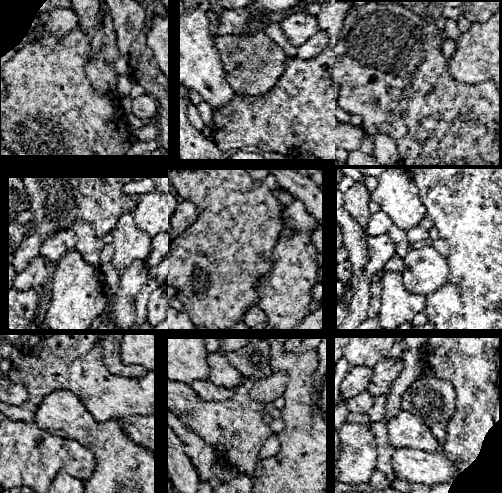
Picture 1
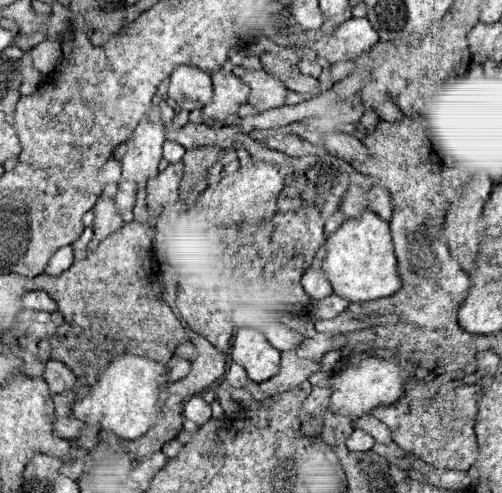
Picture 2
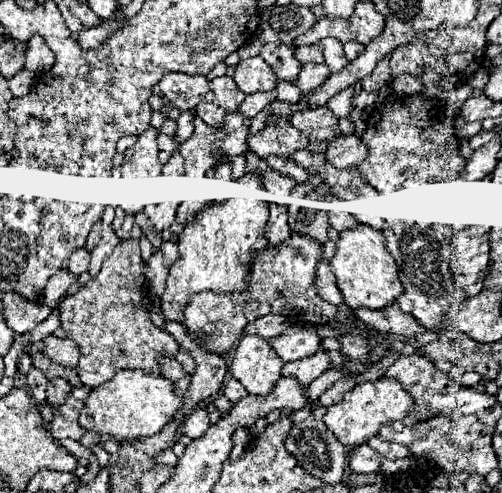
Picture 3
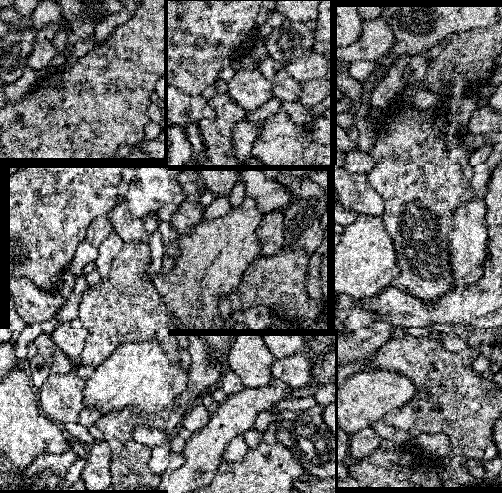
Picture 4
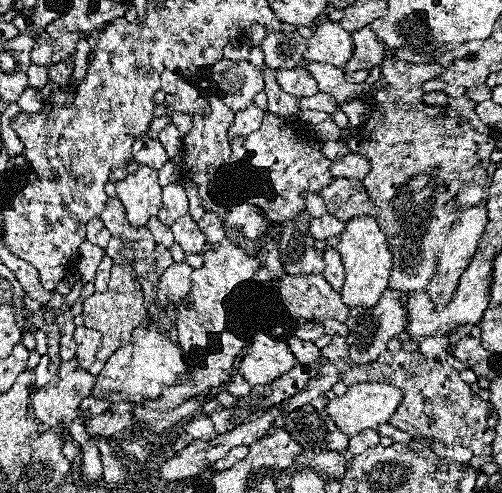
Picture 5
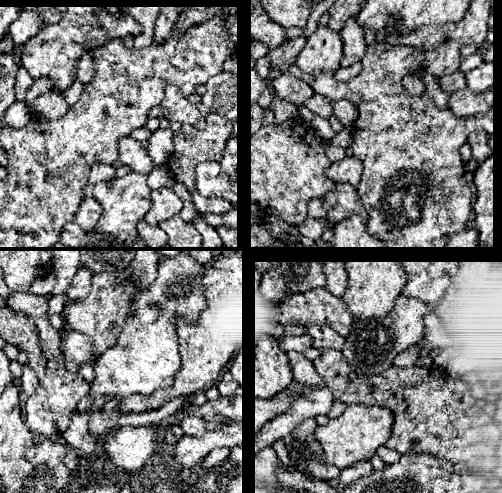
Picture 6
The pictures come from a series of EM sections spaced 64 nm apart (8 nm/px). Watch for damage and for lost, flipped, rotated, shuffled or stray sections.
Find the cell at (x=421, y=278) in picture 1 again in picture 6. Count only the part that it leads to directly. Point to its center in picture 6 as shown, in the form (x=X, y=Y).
(x=177, y=108)

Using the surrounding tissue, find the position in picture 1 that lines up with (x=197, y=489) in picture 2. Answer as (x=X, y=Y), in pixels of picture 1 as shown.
(x=80, y=60)

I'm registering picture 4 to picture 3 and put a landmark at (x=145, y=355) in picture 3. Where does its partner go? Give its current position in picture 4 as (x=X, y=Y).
(x=149, y=333)

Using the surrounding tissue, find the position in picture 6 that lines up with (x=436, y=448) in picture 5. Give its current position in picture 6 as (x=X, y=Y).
(x=430, y=465)

